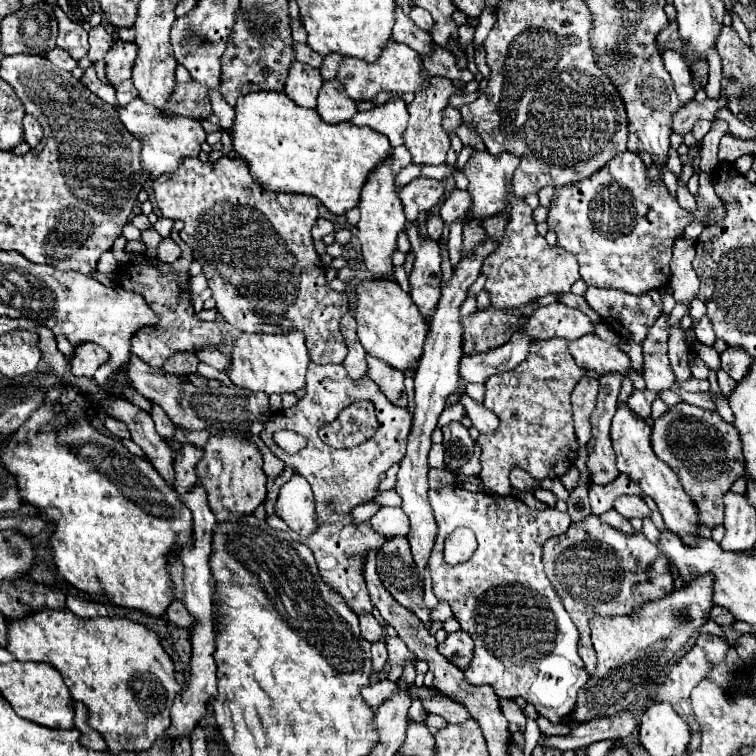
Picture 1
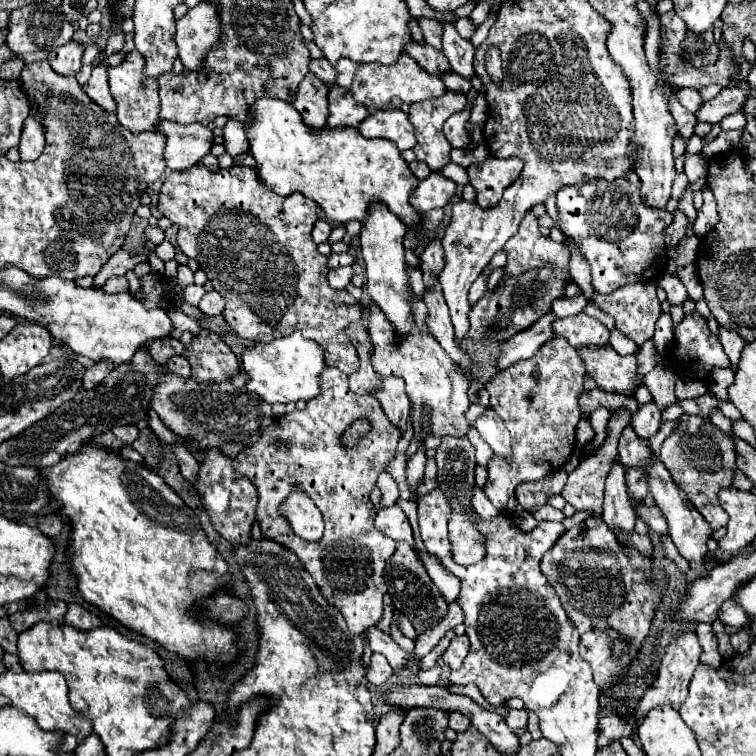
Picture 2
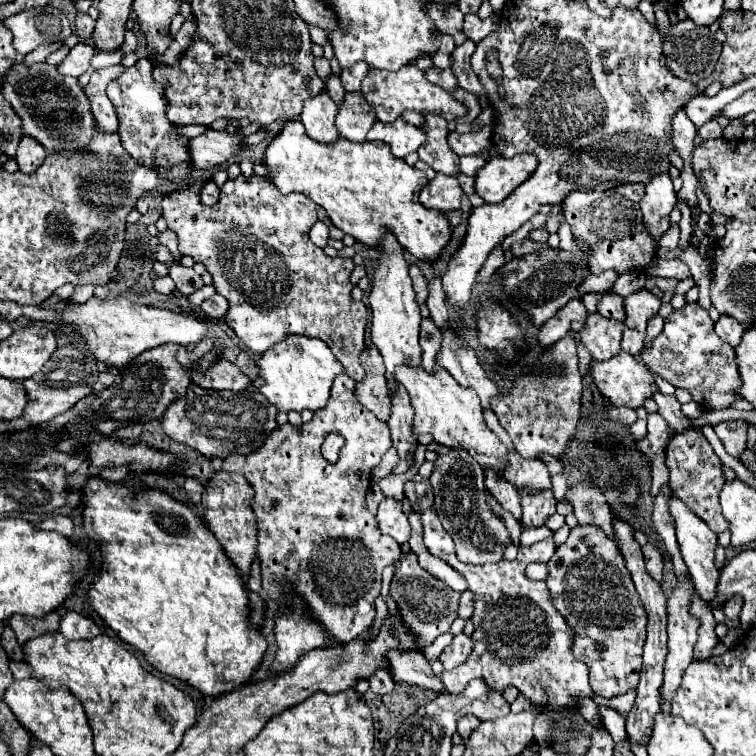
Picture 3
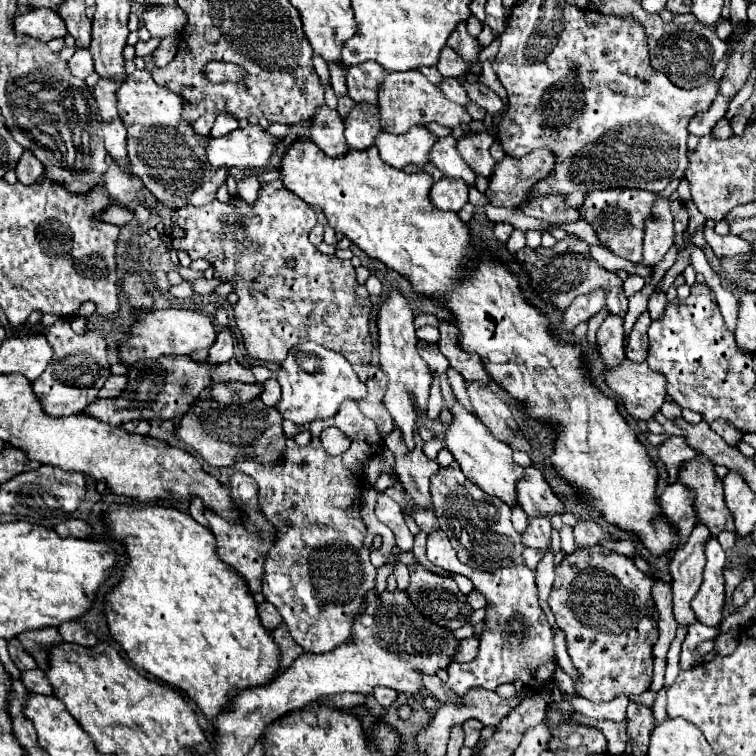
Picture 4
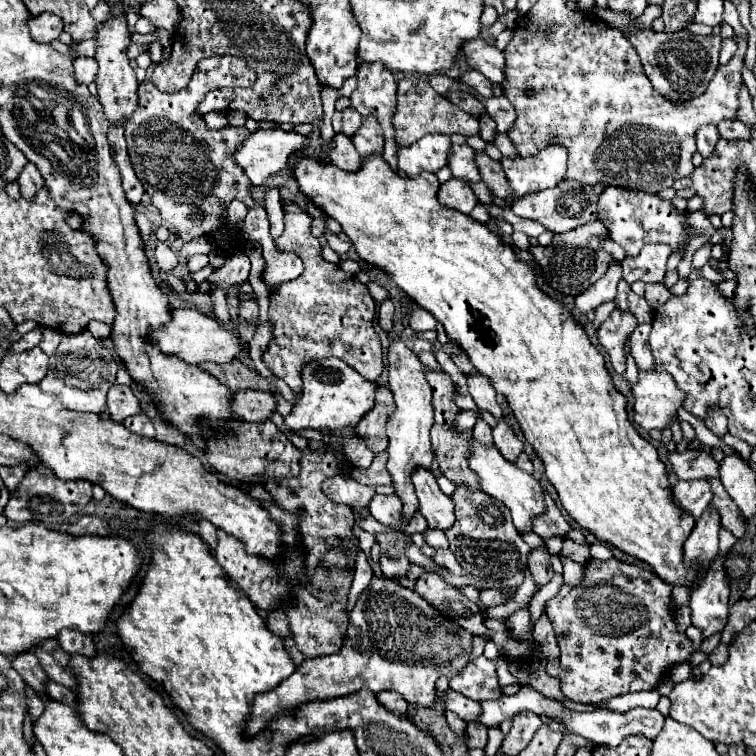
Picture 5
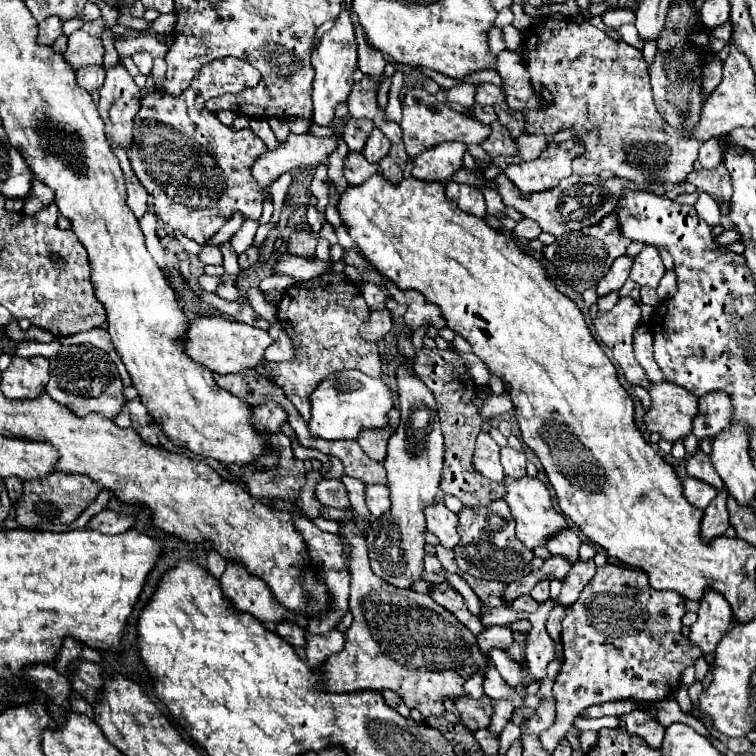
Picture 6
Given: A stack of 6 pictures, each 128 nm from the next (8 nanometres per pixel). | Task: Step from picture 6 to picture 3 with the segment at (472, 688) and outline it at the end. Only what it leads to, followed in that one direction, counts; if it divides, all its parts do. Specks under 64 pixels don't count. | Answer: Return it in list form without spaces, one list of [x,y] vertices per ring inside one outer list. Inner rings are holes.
[[[434,508],[422,512],[422,526],[428,552],[458,570],[474,592],[474,650],[464,664],[442,674],[446,690],[458,694],[472,678],[480,678],[496,692],[516,686],[530,702],[552,708],[552,712],[558,712],[560,708],[578,708],[580,698],[590,698],[592,688],[588,684],[588,668],[572,656],[572,630],[552,606],[546,582],[528,580],[524,574],[524,568],[530,562],[548,562],[552,558],[556,552],[554,540],[548,538],[534,546],[520,546],[518,558],[512,562],[500,560],[498,564],[474,566],[462,564],[456,558],[452,538],[442,528]]]

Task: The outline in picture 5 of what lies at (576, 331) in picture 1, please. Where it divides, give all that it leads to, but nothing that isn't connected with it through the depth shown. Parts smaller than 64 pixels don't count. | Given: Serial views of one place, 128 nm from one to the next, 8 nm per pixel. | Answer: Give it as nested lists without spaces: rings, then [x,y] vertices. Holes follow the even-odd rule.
[[[614,310],[608,320],[604,320],[598,328],[598,342],[602,348],[608,352],[610,364],[618,374],[626,372],[626,352],[624,352],[624,342],[626,338],[634,332],[638,326],[634,314],[624,312],[624,310]]]

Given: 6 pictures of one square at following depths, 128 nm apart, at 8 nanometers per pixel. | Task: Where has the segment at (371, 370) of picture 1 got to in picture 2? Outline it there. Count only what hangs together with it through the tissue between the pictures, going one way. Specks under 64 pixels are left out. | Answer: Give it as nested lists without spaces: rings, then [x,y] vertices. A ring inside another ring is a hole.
[[[382,376],[382,390],[376,392],[376,400],[380,402],[388,420],[392,420],[392,424],[400,428],[404,436],[408,412],[410,412],[410,400],[404,390],[404,380],[396,376]]]

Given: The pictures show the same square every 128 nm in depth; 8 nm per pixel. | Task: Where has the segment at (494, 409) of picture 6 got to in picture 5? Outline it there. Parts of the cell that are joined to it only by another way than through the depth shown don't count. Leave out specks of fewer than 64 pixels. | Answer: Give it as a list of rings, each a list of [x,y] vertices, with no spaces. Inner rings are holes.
[[[464,410],[456,416],[456,428],[460,432],[470,432],[476,424],[476,420],[480,418],[480,412],[478,410]]]

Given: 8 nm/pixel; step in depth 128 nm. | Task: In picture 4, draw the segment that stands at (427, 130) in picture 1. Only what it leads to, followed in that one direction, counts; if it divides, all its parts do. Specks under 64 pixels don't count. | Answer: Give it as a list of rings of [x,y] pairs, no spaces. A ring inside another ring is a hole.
[[[452,136],[440,138],[436,142],[436,148],[432,148],[432,164],[438,166],[444,176],[448,178],[462,178],[466,184],[476,186],[476,174],[468,164],[462,160],[462,156],[456,150],[456,140]]]

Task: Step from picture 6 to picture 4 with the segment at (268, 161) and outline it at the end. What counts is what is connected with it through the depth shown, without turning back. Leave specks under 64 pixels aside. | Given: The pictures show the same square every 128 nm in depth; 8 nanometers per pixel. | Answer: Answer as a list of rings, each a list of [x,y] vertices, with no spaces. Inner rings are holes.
[[[262,126],[238,128],[222,138],[210,138],[208,160],[214,168],[264,170],[280,140]]]

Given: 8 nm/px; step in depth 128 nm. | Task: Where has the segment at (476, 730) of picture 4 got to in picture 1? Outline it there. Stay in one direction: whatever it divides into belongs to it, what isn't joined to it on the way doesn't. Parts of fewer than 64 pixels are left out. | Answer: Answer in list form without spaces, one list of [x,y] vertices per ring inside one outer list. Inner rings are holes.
[[[442,694],[440,696],[434,696],[432,700],[424,700],[422,704],[424,704],[424,708],[428,708],[428,712],[446,718],[450,724],[462,724],[464,720],[470,718],[468,710],[464,710],[458,702],[446,698]]]

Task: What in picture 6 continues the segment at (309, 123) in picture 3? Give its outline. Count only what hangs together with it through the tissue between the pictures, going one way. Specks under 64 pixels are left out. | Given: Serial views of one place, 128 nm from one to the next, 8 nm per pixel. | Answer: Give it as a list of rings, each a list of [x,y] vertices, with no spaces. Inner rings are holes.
[[[356,152],[348,154],[346,164],[344,164],[344,176],[350,186],[364,184],[376,172],[378,172],[378,164],[370,164],[368,160],[364,160],[362,154],[356,154]]]

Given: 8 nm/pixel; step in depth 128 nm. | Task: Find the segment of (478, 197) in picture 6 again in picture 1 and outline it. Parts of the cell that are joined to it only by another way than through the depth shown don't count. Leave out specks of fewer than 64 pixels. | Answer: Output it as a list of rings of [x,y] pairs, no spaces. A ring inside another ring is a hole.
[[[416,178],[400,190],[400,200],[404,204],[404,214],[408,222],[416,222],[418,214],[434,208],[444,198],[444,184],[432,178]]]

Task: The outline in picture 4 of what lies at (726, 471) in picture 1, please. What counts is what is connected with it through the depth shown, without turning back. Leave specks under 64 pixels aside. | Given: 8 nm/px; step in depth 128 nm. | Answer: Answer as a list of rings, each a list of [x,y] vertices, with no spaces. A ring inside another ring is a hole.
[[[698,454],[696,460],[684,464],[678,480],[696,494],[698,520],[708,524],[712,536],[718,536],[722,530],[734,532],[732,512],[724,502],[722,480],[716,478],[714,464],[708,458]]]

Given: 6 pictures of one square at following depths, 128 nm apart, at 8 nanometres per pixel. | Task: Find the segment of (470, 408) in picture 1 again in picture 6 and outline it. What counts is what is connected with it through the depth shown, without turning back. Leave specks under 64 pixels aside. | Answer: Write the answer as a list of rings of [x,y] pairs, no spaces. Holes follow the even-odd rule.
[[[568,528],[566,532],[560,532],[560,536],[554,536],[552,540],[548,540],[548,550],[552,556],[562,556],[566,558],[570,564],[576,564],[580,560],[580,554],[578,554],[578,548],[580,548],[582,540],[578,538],[578,534]]]

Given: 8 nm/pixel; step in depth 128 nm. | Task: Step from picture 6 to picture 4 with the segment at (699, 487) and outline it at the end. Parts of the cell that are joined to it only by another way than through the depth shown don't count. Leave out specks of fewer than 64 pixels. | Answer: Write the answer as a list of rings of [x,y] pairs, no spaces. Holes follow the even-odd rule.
[[[680,482],[668,484],[666,490],[664,490],[664,494],[660,496],[662,512],[674,524],[674,528],[678,528],[680,546],[688,540],[690,532],[694,530],[694,526],[698,522],[698,516],[696,516],[696,510],[694,510],[692,504],[694,504],[692,490],[688,490]]]

